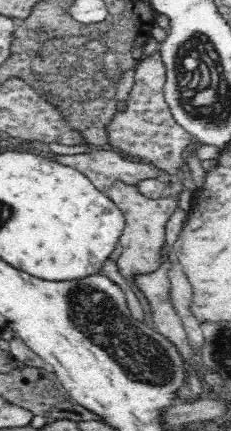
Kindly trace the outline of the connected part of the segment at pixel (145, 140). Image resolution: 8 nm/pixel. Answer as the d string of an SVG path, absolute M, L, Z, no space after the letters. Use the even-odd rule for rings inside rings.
M158 24L152 30L152 38L160 44L160 50L150 54L146 60L140 60L138 70L136 70L136 82L134 90L128 102L126 112L118 112L114 118L114 126L110 126L110 146L130 154L140 160L148 160L154 166L160 166L168 174L176 174L178 168L182 166L182 152L188 146L190 132L184 130L180 124L176 124L176 118L170 110L170 104L166 102L166 80L168 80L168 68L164 62L162 46L170 38L170 30L160 28Z

